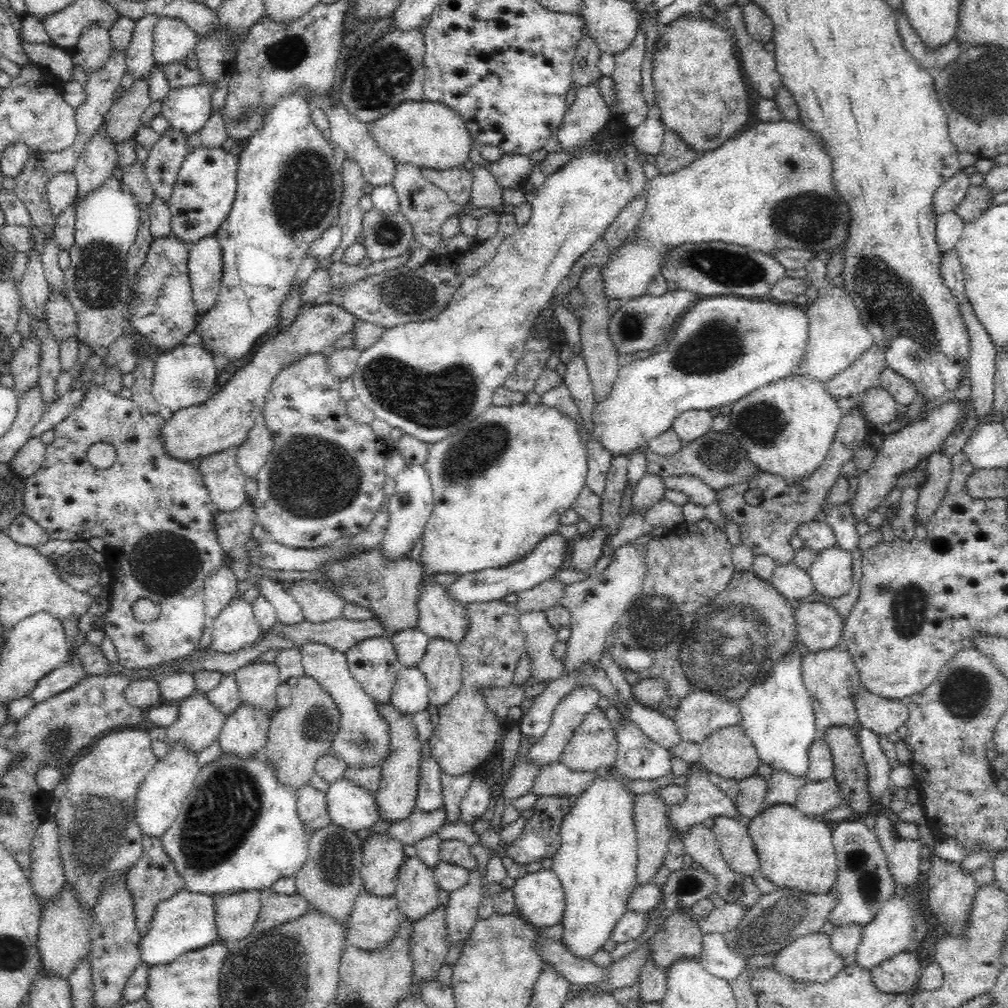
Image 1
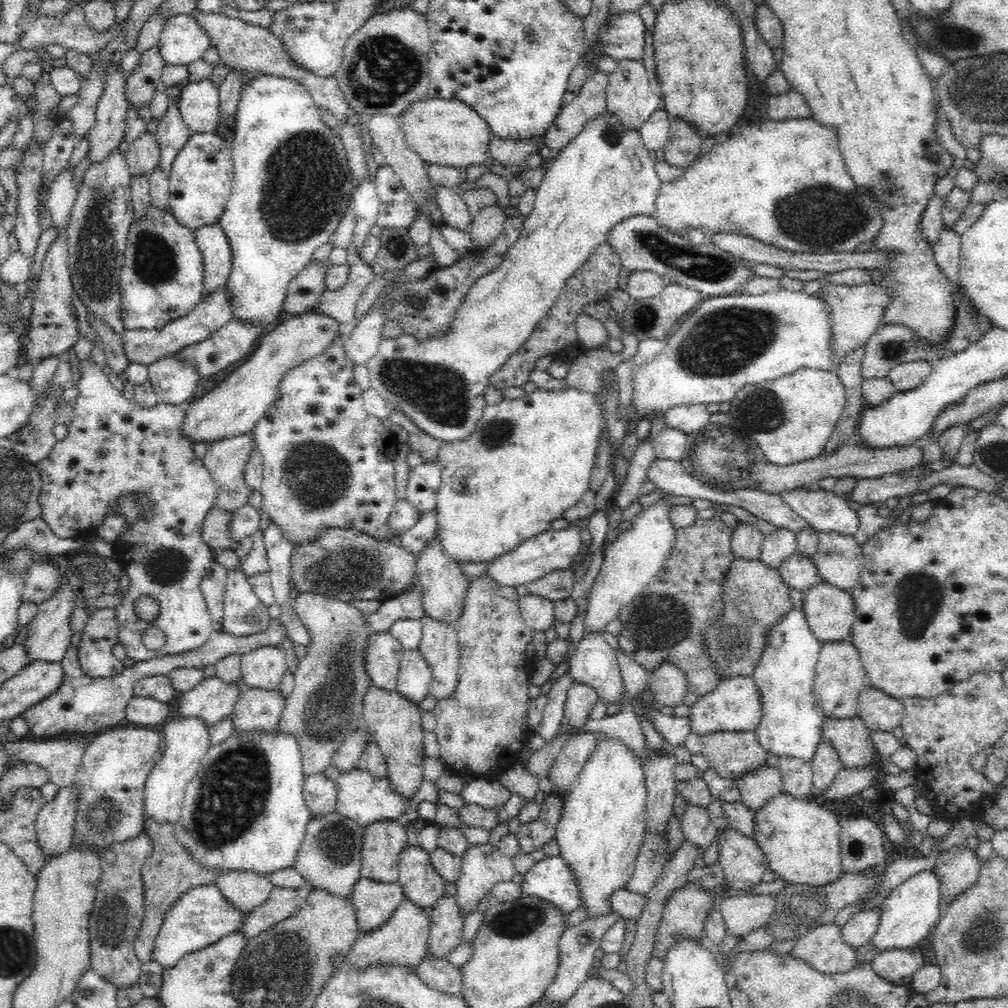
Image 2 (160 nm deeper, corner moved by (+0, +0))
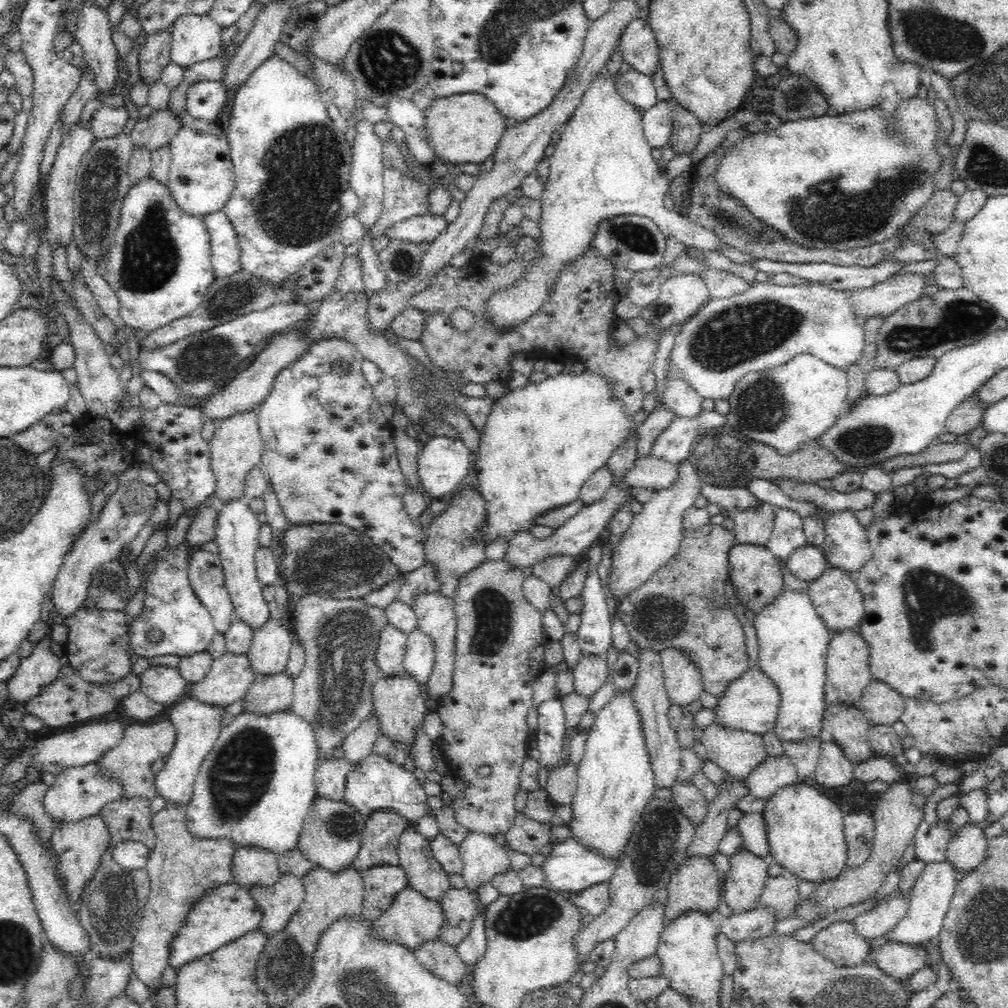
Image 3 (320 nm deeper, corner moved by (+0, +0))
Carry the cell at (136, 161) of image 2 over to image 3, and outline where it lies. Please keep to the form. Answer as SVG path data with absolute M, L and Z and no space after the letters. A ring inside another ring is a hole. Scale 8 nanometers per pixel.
M164 106L136 123L131 134L132 143L134 146L145 146L148 150L156 150L158 146L169 144L183 122L182 117L172 113L170 107Z

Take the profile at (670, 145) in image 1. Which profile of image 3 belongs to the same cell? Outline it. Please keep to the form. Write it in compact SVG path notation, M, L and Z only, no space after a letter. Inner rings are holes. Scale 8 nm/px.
M672 98L669 101L673 114L673 129L669 138L669 145L672 146L675 155L684 152L694 152L696 144L700 140L700 135L704 131L704 124L698 121L694 114L686 108L678 105Z

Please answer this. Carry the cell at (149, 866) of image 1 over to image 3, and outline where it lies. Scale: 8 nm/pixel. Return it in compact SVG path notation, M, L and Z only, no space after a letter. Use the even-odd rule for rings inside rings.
M170 802L163 809L153 814L151 818L153 831L156 833L156 846L149 854L145 869L148 871L151 882L151 891L143 910L138 931L133 939L132 963L133 972L144 983L151 993L160 992L162 974L170 966L170 950L172 942L176 940L180 928L184 928L185 918L194 904L208 889L218 885L234 883L233 856L237 845L229 838L198 838L186 826L186 807L189 802L175 804Z

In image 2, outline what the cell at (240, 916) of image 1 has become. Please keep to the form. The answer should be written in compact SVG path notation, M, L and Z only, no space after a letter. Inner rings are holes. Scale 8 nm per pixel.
M223 870L215 880L222 894L243 914L264 904L272 889L270 874L256 874L251 870Z

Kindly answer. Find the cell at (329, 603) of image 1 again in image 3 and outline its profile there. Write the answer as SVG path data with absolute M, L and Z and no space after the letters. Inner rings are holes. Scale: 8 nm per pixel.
M306 594L291 605L291 622L294 634L304 647L306 662L302 672L293 680L294 694L291 710L309 722L316 733L320 760L332 755L336 746L340 746L350 732L358 729L361 722L370 718L373 712L372 685L382 678L376 662L377 646L382 629L389 622L384 609L364 603L363 599L322 598L316 594Z

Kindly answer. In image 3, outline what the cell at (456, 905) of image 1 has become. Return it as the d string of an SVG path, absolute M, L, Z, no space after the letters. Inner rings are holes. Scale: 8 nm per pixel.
M470 830L466 838L459 844L459 851L463 862L461 875L466 890L469 890L471 895L472 890L477 890L478 886L484 884L484 882L491 882L496 874L512 870L508 851L494 841L494 835L492 834Z

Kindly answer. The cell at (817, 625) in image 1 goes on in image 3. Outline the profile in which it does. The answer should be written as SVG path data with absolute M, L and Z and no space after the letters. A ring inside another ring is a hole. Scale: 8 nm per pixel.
M829 567L814 581L810 581L808 593L810 593L810 599L814 603L818 616L822 618L826 628L830 629L832 636L846 629L858 628L865 615L862 593L852 581L851 573L840 568Z

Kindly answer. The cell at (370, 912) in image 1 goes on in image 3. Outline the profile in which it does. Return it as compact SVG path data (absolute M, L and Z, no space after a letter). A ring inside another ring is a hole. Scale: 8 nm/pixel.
M378 864L362 870L361 875L365 888L361 916L367 920L376 920L390 908L396 894L408 885L406 871L399 864Z

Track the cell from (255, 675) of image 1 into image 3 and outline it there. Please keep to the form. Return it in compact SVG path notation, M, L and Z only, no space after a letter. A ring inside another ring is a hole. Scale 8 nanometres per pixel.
M270 617L253 632L247 655L255 674L284 672L296 635L291 619Z

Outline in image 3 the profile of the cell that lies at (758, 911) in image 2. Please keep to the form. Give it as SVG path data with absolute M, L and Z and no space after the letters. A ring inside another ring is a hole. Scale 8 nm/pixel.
M784 869L778 876L769 876L759 896L759 906L777 912L777 918L792 914L800 899L799 884L802 878Z

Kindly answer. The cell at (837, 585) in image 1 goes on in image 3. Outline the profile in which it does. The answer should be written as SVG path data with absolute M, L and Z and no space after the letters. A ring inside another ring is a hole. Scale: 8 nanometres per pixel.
M835 511L825 520L825 541L820 546L829 567L857 573L872 558L867 528L860 525L856 512Z

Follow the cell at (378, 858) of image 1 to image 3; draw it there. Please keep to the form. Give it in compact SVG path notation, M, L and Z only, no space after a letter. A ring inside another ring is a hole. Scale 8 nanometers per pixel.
M378 808L376 812L369 814L364 830L362 830L360 850L358 850L356 858L352 860L354 868L362 871L372 868L372 866L378 866L378 864L391 864L392 866L399 864L398 838L406 830L408 824L409 822L403 816L388 808Z

